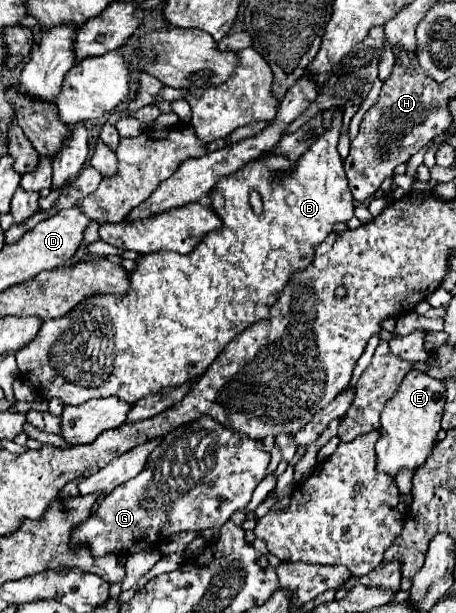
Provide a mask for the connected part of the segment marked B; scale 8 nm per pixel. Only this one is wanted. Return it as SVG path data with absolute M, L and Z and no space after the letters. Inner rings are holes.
M334 110L332 128L324 130L324 134L294 164L284 156L264 152L234 174L220 178L208 194L212 210L222 220L220 230L206 234L200 240L200 246L186 256L166 250L138 256L136 266L130 272L130 288L124 296L94 294L62 318L46 320L34 342L16 352L22 376L28 378L46 400L58 396L64 404L72 406L106 396L118 396L120 400L134 404L148 394L160 392L164 386L180 386L202 376L220 354L222 344L228 344L252 322L270 318L270 306L278 300L290 276L312 262L314 246L332 232L336 222L348 222L354 216L354 200L340 154L336 152L340 126L342 110ZM250 190L256 190L262 198L260 214L256 214L248 202Z

